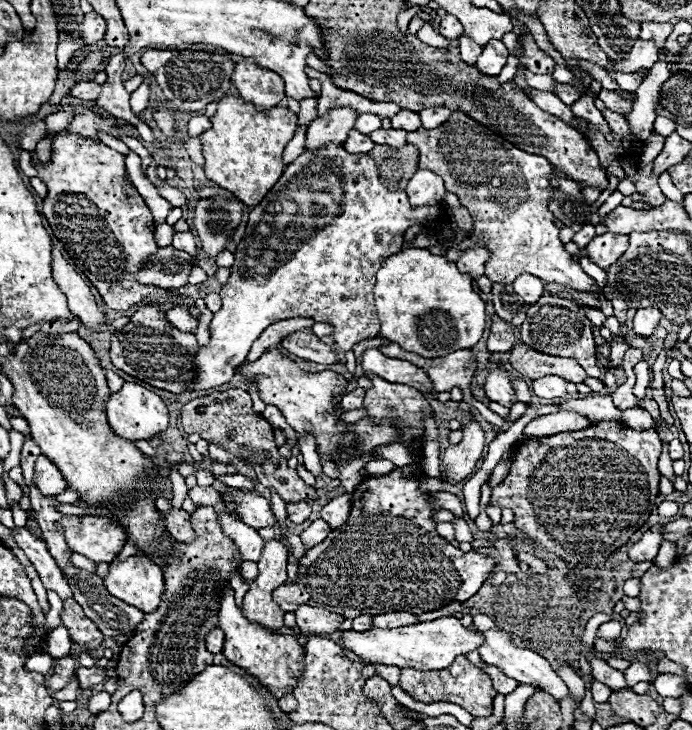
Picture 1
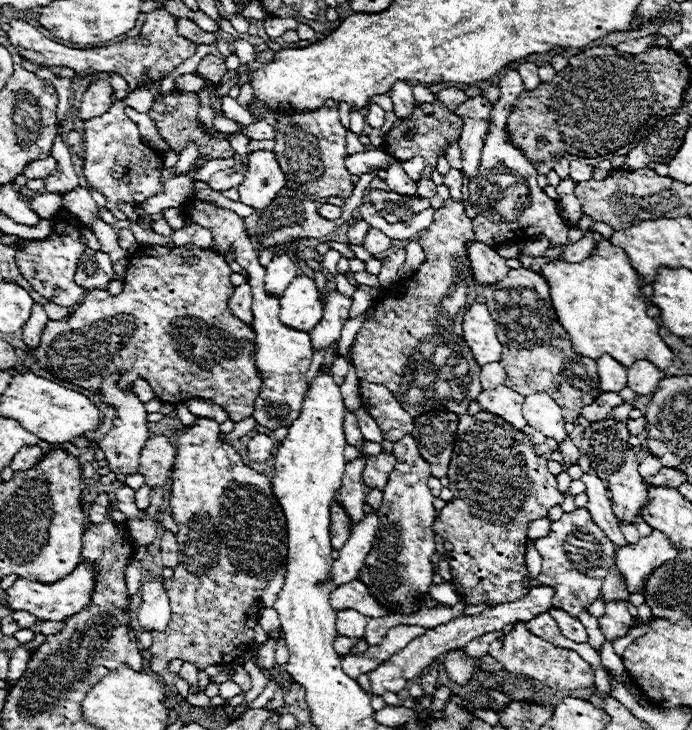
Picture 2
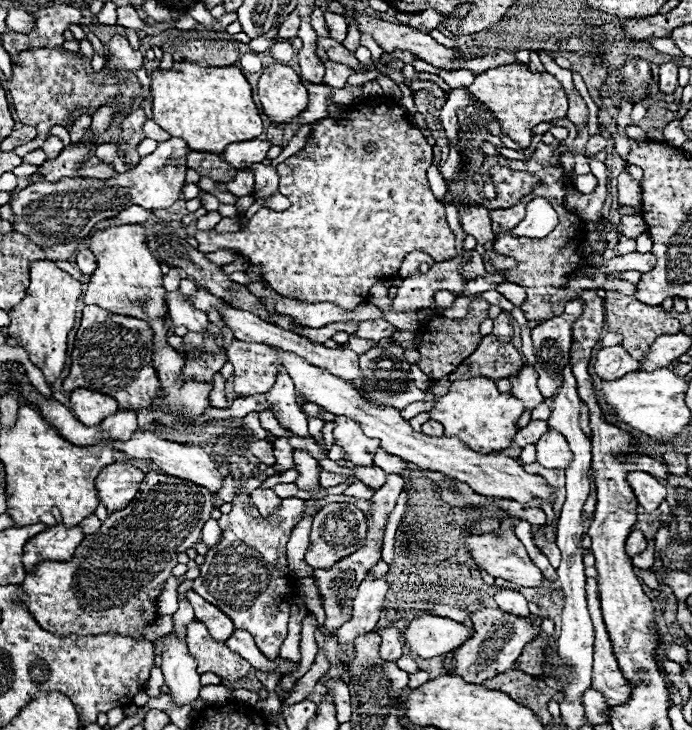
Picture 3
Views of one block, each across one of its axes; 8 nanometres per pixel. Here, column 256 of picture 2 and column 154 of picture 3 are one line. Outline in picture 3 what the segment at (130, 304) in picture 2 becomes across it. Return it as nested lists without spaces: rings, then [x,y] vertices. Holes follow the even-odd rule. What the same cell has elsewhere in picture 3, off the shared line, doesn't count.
[[[86,306],[76,334],[70,374],[62,386],[66,392],[90,388],[94,392],[108,394],[120,404],[120,410],[146,408],[158,392],[158,376],[152,366],[152,352],[152,330],[144,320],[118,316],[98,306]]]

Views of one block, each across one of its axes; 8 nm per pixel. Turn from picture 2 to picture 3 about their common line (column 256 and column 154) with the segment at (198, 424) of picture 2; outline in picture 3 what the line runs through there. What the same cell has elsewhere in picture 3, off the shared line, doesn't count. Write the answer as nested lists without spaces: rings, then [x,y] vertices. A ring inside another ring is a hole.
[[[148,472],[140,486],[140,492],[124,510],[110,514],[96,534],[88,534],[82,540],[70,562],[40,562],[32,572],[26,574],[24,582],[20,584],[26,594],[26,600],[22,604],[30,610],[30,614],[44,630],[60,636],[114,632],[140,640],[138,634],[156,622],[158,610],[154,602],[162,592],[162,584],[178,564],[176,554],[186,552],[202,540],[202,528],[214,510],[214,496],[202,486],[194,486],[182,478],[170,478],[168,474],[156,472]]]

